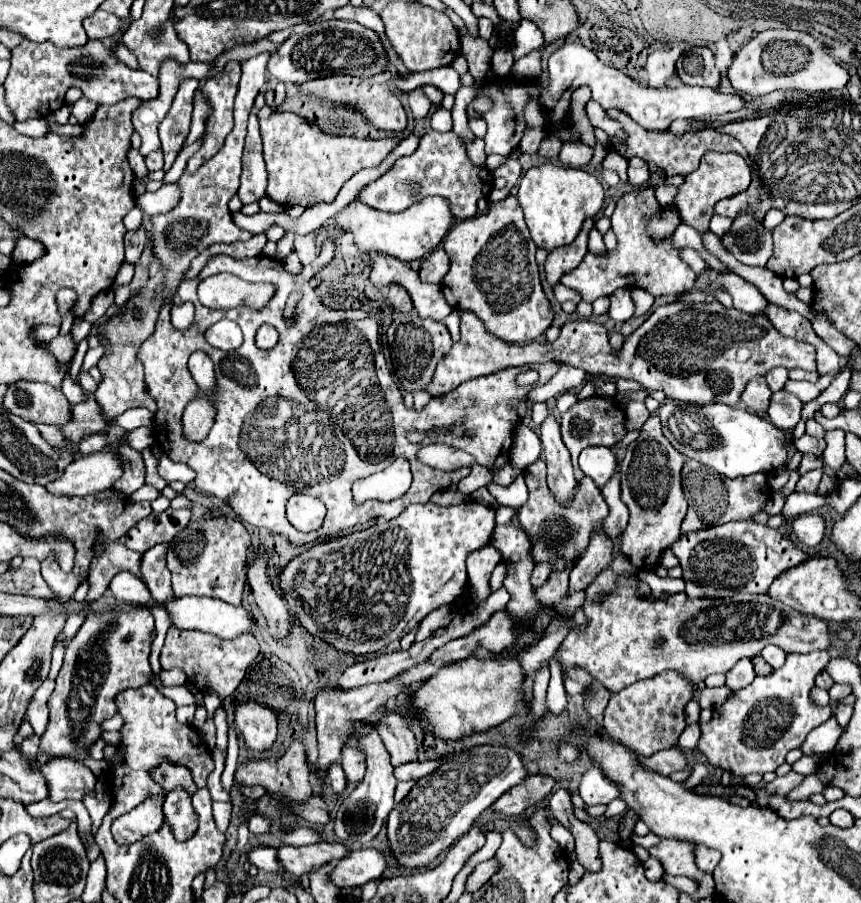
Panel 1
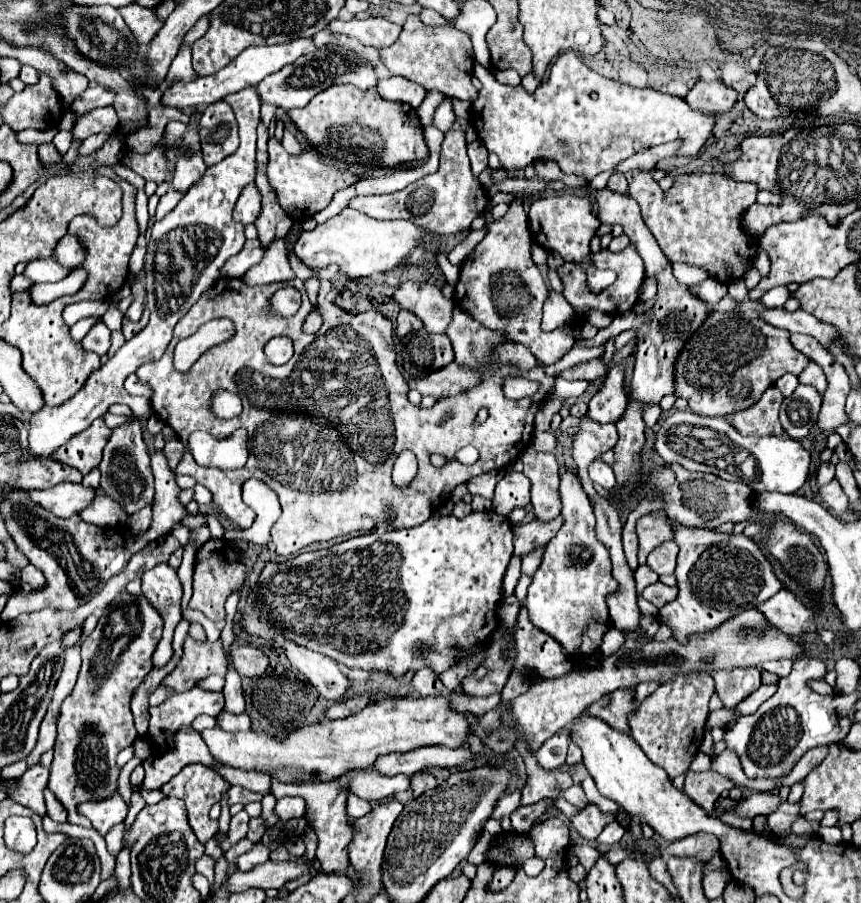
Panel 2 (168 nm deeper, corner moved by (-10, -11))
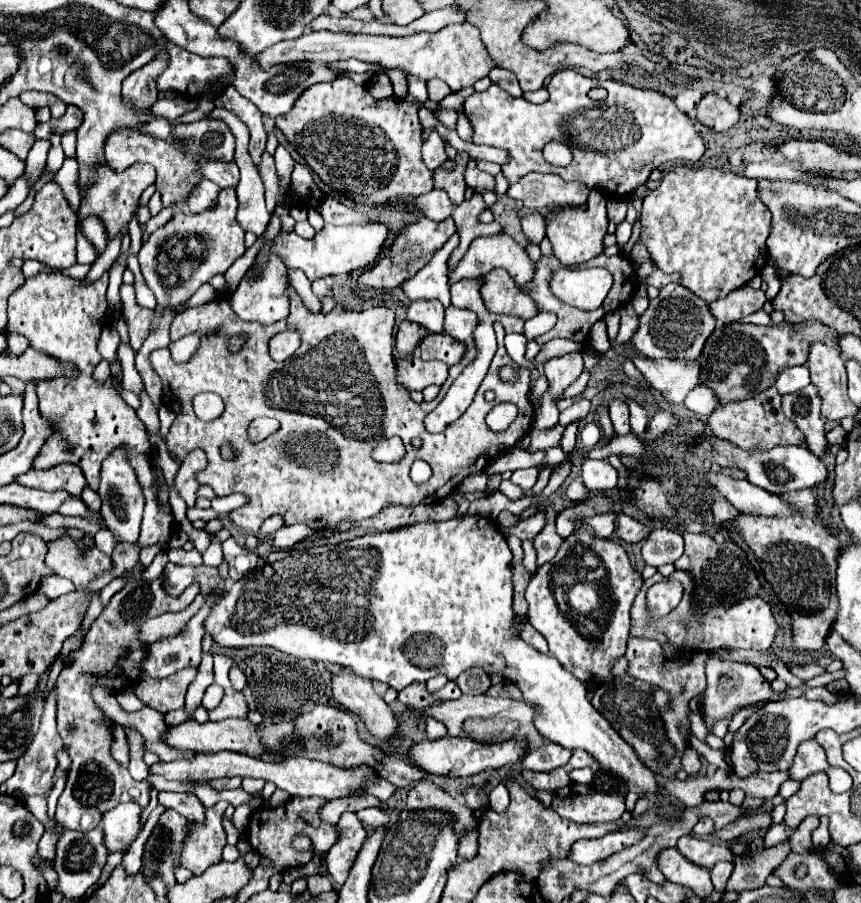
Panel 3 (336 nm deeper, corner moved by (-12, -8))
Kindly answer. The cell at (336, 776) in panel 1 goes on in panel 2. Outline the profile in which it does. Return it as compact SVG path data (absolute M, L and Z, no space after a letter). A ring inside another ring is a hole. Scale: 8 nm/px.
M349 795L349 801L347 801L347 813L351 819L359 819L363 815L367 815L371 811L371 803L369 801L363 801L363 799L357 799L355 795Z

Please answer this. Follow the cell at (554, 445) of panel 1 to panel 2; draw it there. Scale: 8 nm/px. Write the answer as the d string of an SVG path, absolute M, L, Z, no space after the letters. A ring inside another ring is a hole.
M567 471L561 477L559 493L561 493L561 503L563 503L561 515L565 517L565 523L559 529L559 533L551 539L551 543L547 543L543 563L535 571L533 583L529 585L525 607L527 607L531 623L535 627L539 627L543 633L547 633L549 637L553 637L557 643L561 643L563 651L567 651L567 655L571 655L577 661L581 657L593 655L601 647L603 635L611 629L611 619L609 619L609 609L607 609L605 599L607 599L607 595L617 591L617 581L611 575L609 551L595 537L595 517L593 517L591 501L587 499L587 493L583 491L581 481L577 479L577 475Z

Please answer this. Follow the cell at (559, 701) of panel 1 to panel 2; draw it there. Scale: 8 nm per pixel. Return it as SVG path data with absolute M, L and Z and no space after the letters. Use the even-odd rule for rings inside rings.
M567 729L559 731L555 737L547 739L547 743L543 743L543 747L535 753L535 759L539 763L539 767L543 769L557 769L565 763L565 755L567 755L567 745L569 745L569 737L567 737Z

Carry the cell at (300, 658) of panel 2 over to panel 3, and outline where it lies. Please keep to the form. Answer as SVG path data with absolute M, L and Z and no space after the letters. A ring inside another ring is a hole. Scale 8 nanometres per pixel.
M343 668L341 674L331 674L331 688L333 698L343 708L359 714L365 718L369 732L379 738L387 740L397 730L397 720L393 710L385 704L381 696L375 694L371 682L357 676L353 670Z

